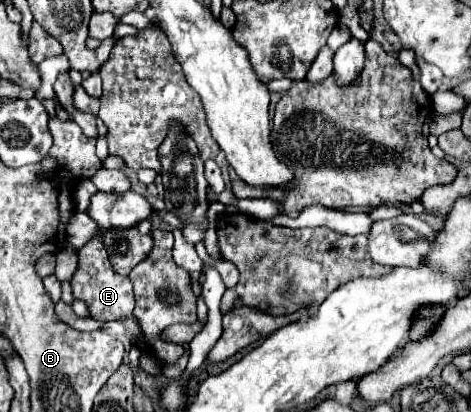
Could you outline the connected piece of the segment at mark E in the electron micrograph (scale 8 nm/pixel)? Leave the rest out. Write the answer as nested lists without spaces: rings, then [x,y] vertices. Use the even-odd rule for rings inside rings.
[[[91,239],[81,251],[79,251],[79,269],[73,275],[73,295],[75,299],[81,299],[89,307],[89,317],[97,321],[117,321],[121,317],[131,317],[135,299],[133,299],[133,285],[127,277],[115,273],[109,265],[105,247],[101,245],[101,239]]]

